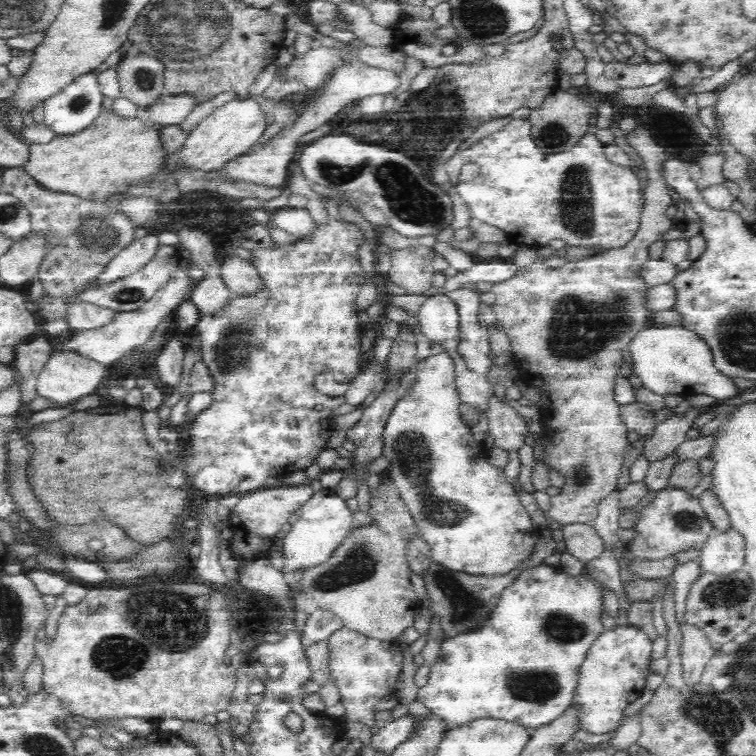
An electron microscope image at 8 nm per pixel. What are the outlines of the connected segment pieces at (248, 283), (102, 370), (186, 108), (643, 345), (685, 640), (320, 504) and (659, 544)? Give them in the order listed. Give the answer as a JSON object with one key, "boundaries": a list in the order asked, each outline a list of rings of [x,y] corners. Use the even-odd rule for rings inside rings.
{"boundaries":[[[[226,254],[220,263],[220,277],[229,294],[251,293],[261,285],[256,269],[237,255]]],[[[58,352],[58,354],[54,354],[54,358],[49,359],[37,376],[35,391],[36,396],[48,400],[52,408],[64,409],[73,406],[78,400],[96,393],[110,379],[105,366],[92,360],[86,360],[83,356],[71,354],[71,352],[70,354]]],[[[166,94],[150,106],[147,114],[157,126],[174,126],[184,121],[192,109],[193,100],[187,94],[176,96],[176,98]]],[[[648,326],[632,336],[626,348],[634,374],[640,378],[642,387],[662,397],[672,394],[706,394],[726,400],[734,397],[738,388],[732,379],[724,376],[714,365],[710,349],[693,332],[680,326]]],[[[682,622],[680,628],[678,662],[681,665],[682,678],[688,686],[698,685],[706,665],[716,651],[708,644],[699,628],[690,626],[686,622]]],[[[332,491],[313,492],[299,508],[299,514],[298,520],[292,524],[287,536],[283,538],[282,572],[292,576],[309,572],[330,560],[353,526],[351,510],[346,506],[345,500]]],[[[675,488],[656,491],[656,498],[640,511],[633,529],[636,530],[638,536],[630,541],[630,544],[633,544],[632,553],[636,557],[648,559],[671,556],[675,552],[690,547],[700,549],[714,532],[699,499],[694,498],[686,490],[676,490]]]]}

